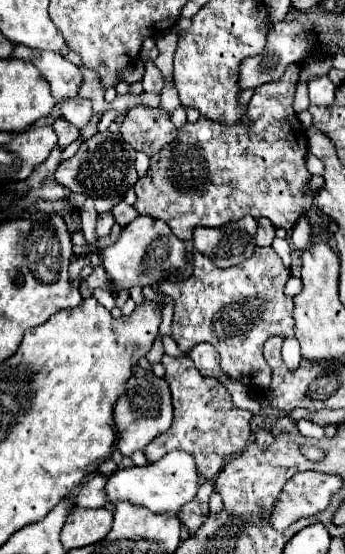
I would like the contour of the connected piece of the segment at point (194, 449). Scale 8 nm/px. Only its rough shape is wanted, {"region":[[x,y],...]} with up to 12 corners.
{"region":[[164,355],[174,401],[170,431],[146,445],[174,449],[214,479],[246,447],[252,413],[188,355]]}

